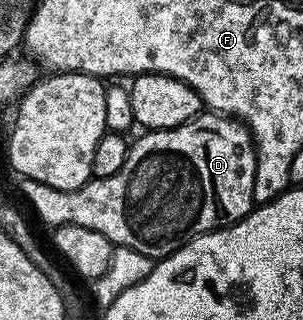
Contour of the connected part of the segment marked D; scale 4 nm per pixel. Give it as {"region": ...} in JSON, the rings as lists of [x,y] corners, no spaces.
{"region":[[[201,114],[173,128],[157,128],[140,135],[144,136],[131,141],[122,170],[110,174],[110,178],[87,180],[78,190],[54,190],[54,186],[46,186],[46,182],[21,179],[20,192],[36,211],[37,218],[49,224],[49,229],[67,224],[86,226],[86,230],[106,234],[113,246],[138,250],[138,254],[153,258],[169,256],[196,236],[235,224],[252,211],[256,146],[245,124],[231,116]]]}

